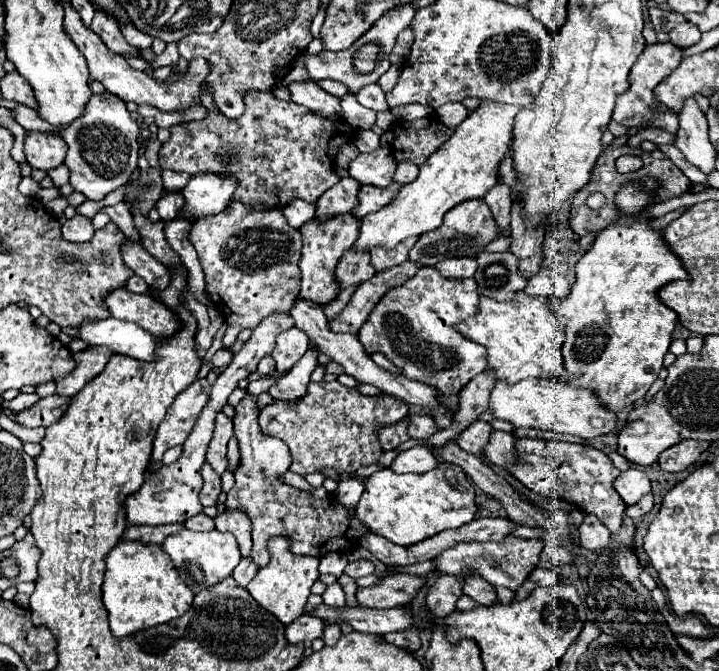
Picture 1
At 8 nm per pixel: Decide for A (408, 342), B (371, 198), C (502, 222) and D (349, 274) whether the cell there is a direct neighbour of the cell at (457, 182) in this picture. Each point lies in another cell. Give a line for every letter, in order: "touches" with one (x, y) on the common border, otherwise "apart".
A: apart
B: touches (384, 206)
C: touches (489, 190)
D: touches (361, 249)

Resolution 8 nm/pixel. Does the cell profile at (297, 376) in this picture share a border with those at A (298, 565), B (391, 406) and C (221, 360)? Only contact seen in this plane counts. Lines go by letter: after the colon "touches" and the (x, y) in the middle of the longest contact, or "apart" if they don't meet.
A: apart
B: touches (296, 401)
C: apart

